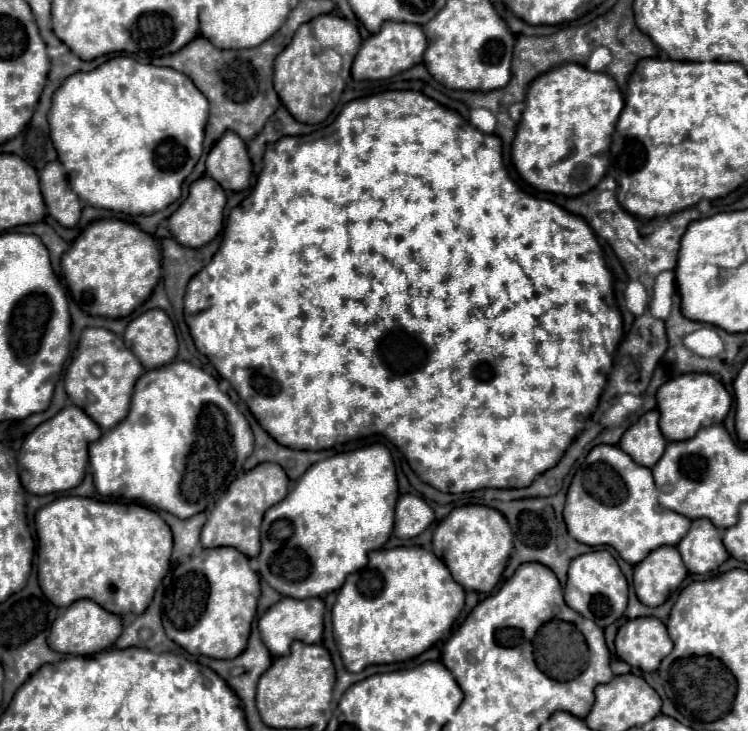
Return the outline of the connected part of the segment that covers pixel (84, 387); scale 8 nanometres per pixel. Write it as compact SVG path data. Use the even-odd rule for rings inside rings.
M85 328L77 344L77 356L73 358L65 374L65 390L69 400L75 406L83 408L83 412L87 412L99 424L101 430L109 430L115 424L119 424L123 416L127 416L133 384L141 374L143 374L143 366L139 364L135 354L127 350L119 334L107 328ZM93 364L103 366L105 370L103 376L91 374Z

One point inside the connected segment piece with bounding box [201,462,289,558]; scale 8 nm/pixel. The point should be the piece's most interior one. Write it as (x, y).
(235, 521)

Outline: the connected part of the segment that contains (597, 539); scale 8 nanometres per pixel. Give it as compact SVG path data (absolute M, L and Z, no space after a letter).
M599 444L587 454L583 466L577 470L567 492L567 504L563 516L569 534L577 542L587 546L613 546L625 562L639 564L639 560L643 560L655 548L675 546L691 526L691 520L687 520L685 516L679 516L677 512L671 512L663 506L657 506L659 504L657 498L659 498L659 490L653 484L653 476L649 468L635 464L631 456L627 456L619 446Z

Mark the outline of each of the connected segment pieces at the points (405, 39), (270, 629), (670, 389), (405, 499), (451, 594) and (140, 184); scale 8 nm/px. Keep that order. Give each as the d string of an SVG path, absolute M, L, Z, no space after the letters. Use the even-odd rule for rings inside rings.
M385 22L383 30L369 36L361 50L359 56L355 56L355 64L351 68L351 74L355 80L383 80L391 78L399 72L409 70L415 64L421 64L423 52L427 48L427 38L421 30L419 24L407 24L407 22Z
M283 598L283 600L279 600L259 620L261 638L267 646L267 650L273 656L285 656L289 652L289 646L293 640L301 640L307 644L321 642L321 638L323 638L323 612L325 612L325 604L321 598L311 598L311 600Z
M679 374L657 390L657 410L661 414L659 426L669 442L687 440L703 426L721 424L731 410L731 394L721 380L711 374Z
M403 494L395 508L395 536L415 538L433 520L435 520L435 512L421 496Z
M423 548L375 550L369 564L347 576L333 606L333 636L351 672L371 664L403 662L419 656L451 630L465 606L465 590L451 580L443 560Z
M115 56L91 72L71 74L53 94L49 112L51 140L65 166L73 192L95 208L135 216L163 210L181 196L181 184L203 152L207 98L181 72L165 66L139 64L131 56Z

